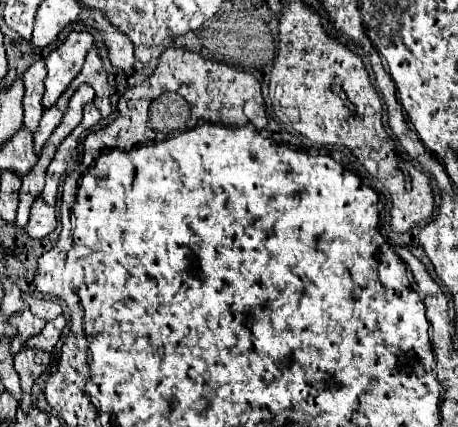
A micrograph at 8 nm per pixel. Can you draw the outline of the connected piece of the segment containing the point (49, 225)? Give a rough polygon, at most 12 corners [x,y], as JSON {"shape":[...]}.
{"shape":[[42,198],[30,210],[26,234],[44,238],[56,228],[56,210]]}

